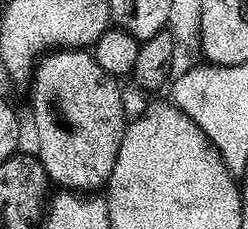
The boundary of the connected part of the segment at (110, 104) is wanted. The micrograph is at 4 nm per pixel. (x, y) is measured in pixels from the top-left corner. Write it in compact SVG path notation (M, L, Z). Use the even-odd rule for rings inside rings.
M58 50L53 54L47 55L37 67L34 73L34 81L31 83L32 90L32 124L36 127L36 144L40 147L38 159L40 165L44 167L44 173L48 175L49 181L53 185L59 186L64 190L71 190L77 194L92 194L95 188L103 189L107 185L110 174L114 170L114 162L118 158L118 150L122 146L124 129L126 127L126 117L124 114L124 98L122 88L119 88L117 77L111 76L98 62L93 58L91 51L88 50Z

